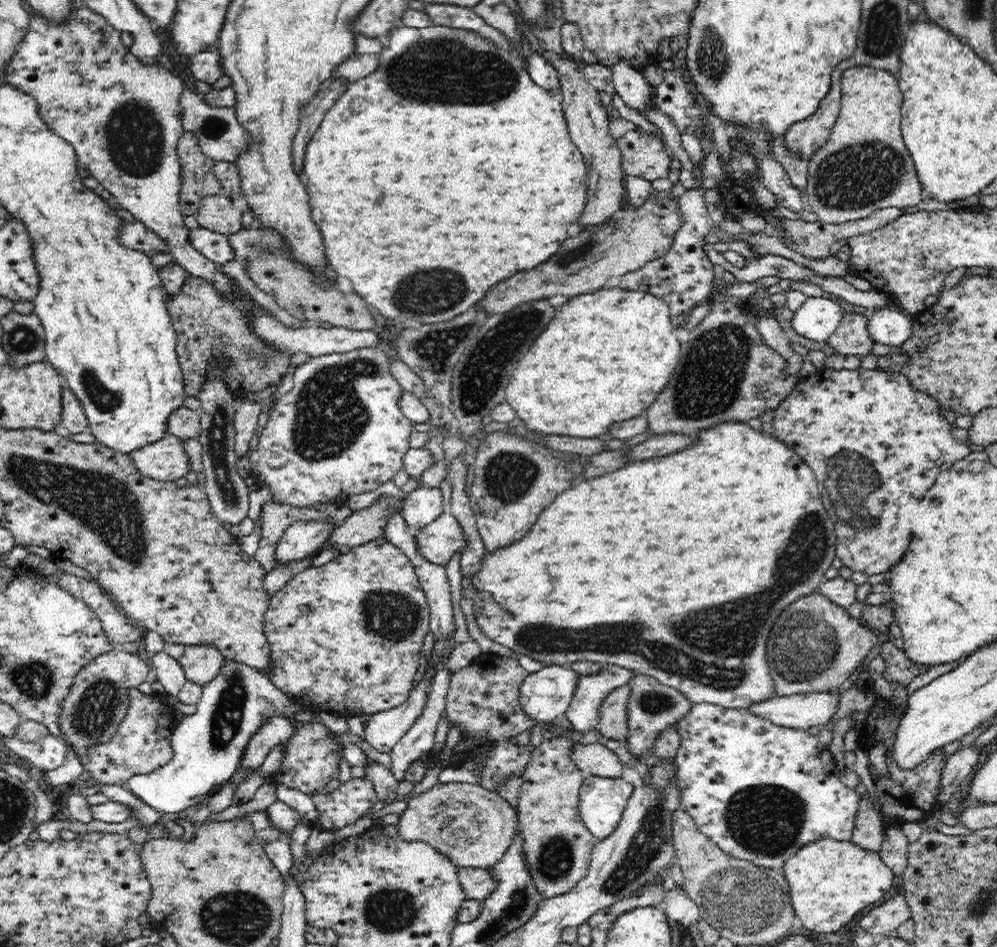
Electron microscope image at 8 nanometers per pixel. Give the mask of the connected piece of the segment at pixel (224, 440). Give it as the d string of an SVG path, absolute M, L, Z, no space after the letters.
M221 364L214 370L214 378L208 380L202 386L202 391L198 392L196 396L201 402L198 409L201 430L196 439L202 445L203 472L206 474L204 488L211 507L220 520L234 525L240 524L244 518L248 518L248 504L250 504L248 494L250 494L253 486L249 481L240 477L236 471L238 456L234 450L235 431L233 422L239 401L217 380L220 371Z

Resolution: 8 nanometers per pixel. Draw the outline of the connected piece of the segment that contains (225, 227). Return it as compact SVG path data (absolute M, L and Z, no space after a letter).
M223 195L202 198L194 217L200 227L227 235L236 235L242 229L242 211L236 201Z

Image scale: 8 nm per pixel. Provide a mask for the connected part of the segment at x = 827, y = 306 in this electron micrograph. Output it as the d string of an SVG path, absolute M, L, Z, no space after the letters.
M825 297L807 298L807 300L793 312L792 329L798 334L827 343L827 338L840 326L845 310L838 302Z

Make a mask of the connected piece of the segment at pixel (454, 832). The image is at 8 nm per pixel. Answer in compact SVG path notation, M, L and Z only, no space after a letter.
M438 783L410 798L401 808L398 835L422 840L444 853L459 868L491 868L500 862L518 831L518 811L497 792L470 783Z

